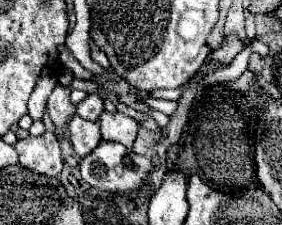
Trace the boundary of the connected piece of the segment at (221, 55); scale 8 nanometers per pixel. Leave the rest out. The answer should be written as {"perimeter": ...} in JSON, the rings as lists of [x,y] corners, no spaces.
{"perimeter":[[[226,36],[222,48],[220,48],[220,50],[212,50],[210,56],[212,56],[212,60],[216,60],[216,62],[230,64],[230,62],[236,58],[236,54],[242,52],[242,50],[244,50],[244,46],[242,46],[242,42],[240,42],[236,36]]]}

